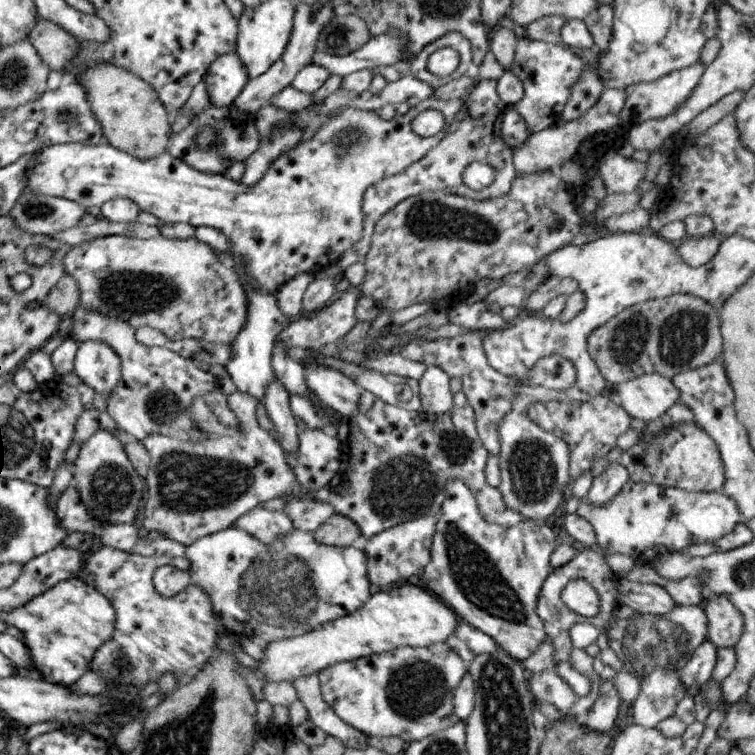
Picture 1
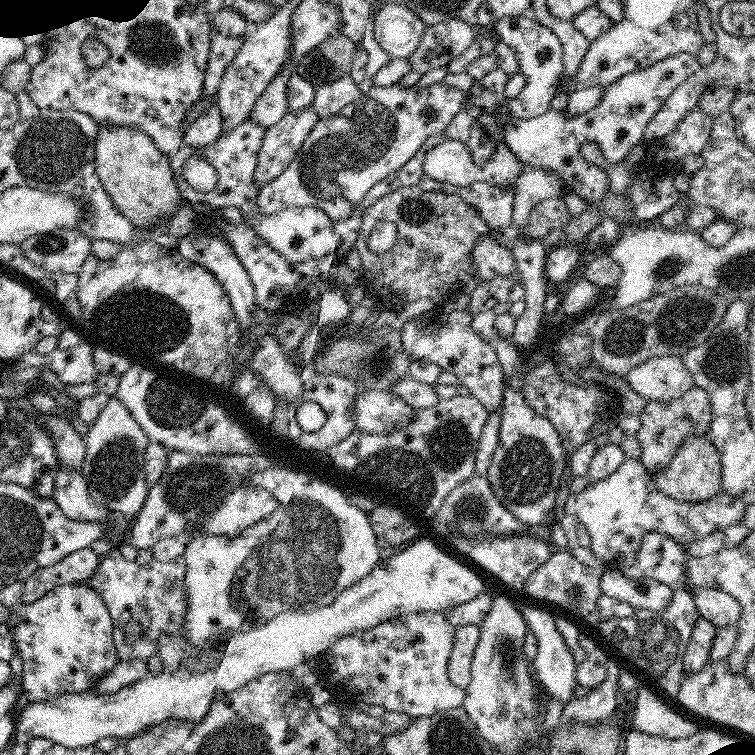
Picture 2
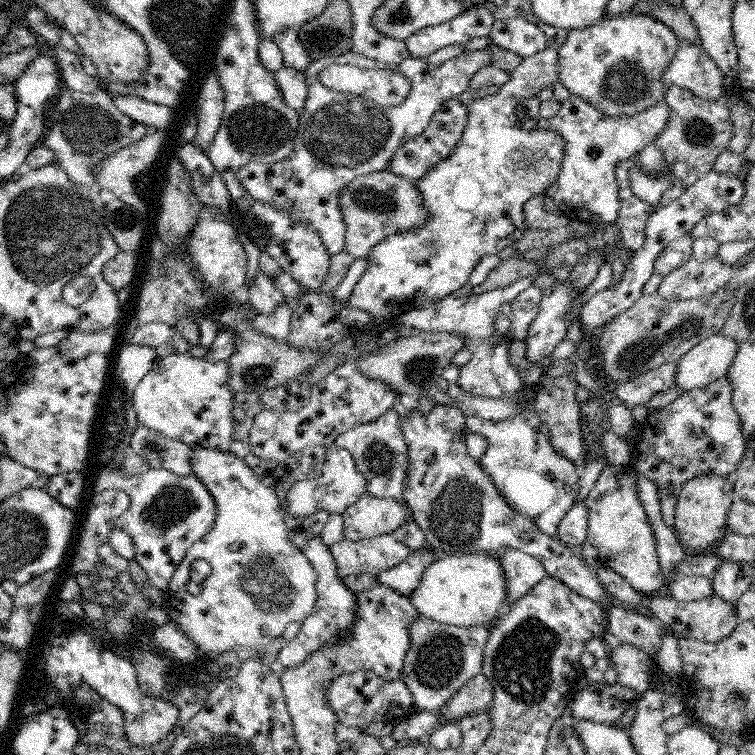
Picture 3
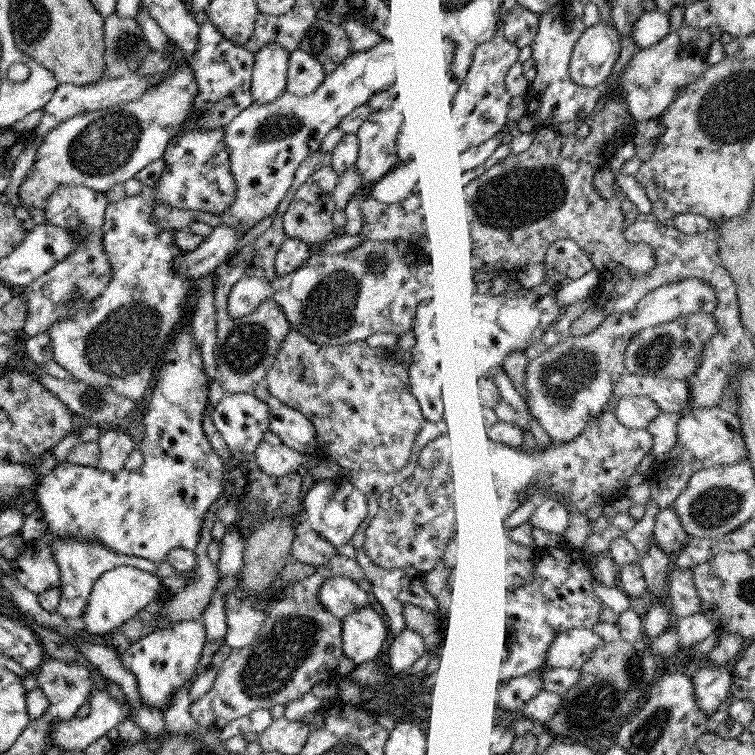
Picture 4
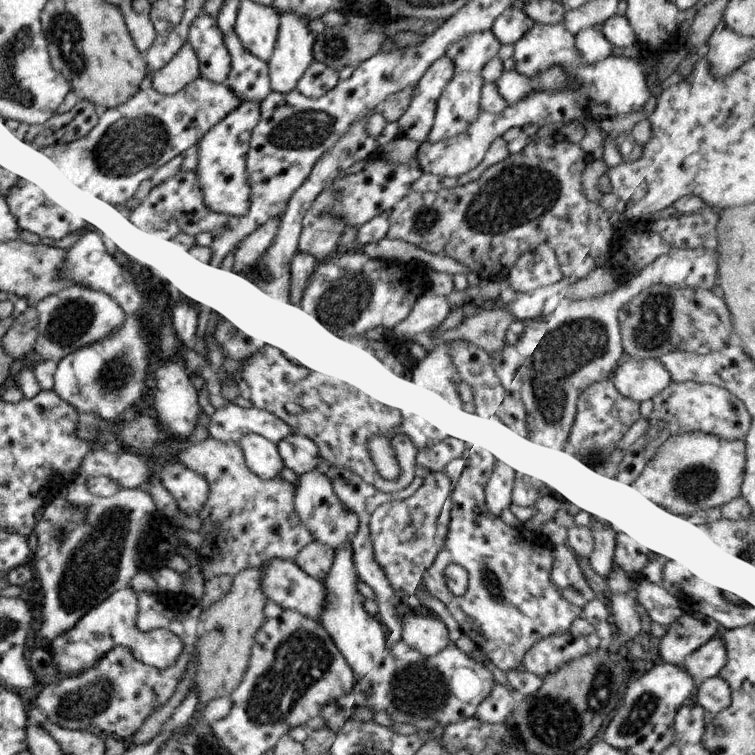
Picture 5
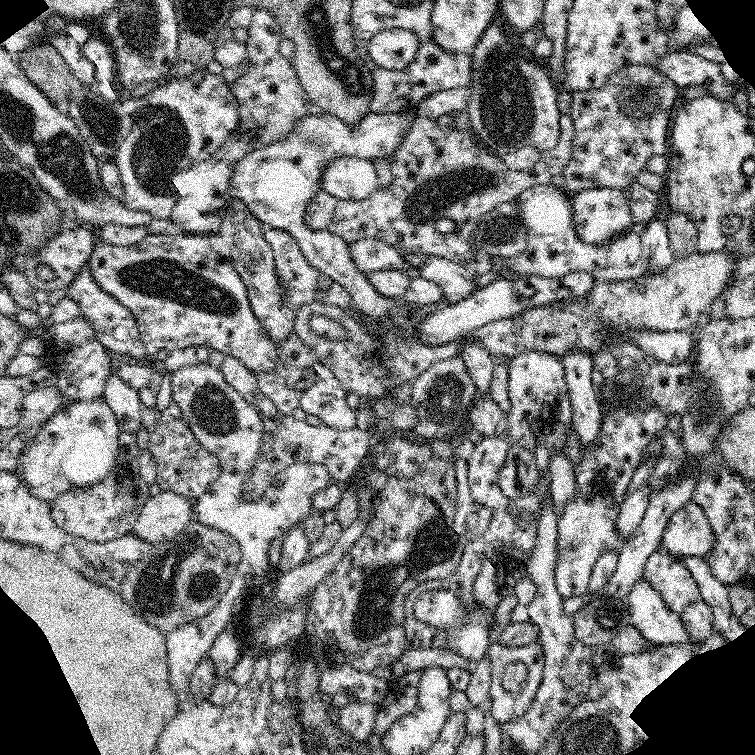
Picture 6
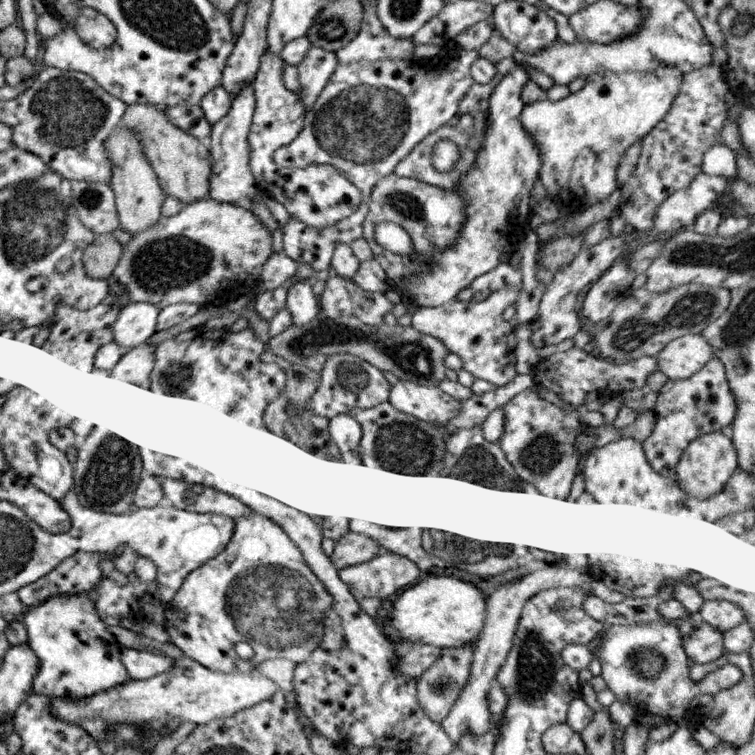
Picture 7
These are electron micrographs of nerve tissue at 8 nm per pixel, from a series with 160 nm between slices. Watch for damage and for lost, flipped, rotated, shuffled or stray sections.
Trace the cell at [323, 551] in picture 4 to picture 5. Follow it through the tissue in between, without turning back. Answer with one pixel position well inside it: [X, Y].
[316, 562]

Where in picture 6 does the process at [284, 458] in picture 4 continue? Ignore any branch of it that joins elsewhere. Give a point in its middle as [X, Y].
[456, 281]

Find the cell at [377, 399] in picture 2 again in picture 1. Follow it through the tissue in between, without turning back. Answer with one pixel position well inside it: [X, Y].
[341, 394]

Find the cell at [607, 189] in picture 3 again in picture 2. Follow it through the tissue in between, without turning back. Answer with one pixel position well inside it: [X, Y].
[617, 124]

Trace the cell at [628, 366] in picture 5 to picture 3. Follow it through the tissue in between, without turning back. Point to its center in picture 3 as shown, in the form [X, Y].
[711, 359]

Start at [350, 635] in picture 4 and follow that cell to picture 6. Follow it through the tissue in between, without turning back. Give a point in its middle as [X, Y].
[276, 181]

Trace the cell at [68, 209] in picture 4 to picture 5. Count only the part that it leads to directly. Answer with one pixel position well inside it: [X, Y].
[78, 315]

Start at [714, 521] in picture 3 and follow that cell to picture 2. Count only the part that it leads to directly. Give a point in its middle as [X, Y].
[694, 475]

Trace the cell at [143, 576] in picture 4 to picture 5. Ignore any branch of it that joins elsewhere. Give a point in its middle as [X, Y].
[111, 624]

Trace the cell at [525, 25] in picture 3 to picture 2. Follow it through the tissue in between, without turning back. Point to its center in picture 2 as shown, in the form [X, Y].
[540, 58]

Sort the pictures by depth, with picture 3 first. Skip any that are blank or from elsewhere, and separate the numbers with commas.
3, 7, 2, 1, 6, 5, 4

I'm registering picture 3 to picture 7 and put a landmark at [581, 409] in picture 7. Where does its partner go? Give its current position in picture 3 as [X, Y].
[569, 427]

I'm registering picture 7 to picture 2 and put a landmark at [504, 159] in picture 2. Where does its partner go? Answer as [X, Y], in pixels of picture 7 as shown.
[508, 156]

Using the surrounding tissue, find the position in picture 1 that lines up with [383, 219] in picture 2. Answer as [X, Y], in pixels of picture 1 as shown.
[385, 225]

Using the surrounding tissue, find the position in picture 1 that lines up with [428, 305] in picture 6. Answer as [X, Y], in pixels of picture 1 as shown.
[293, 395]

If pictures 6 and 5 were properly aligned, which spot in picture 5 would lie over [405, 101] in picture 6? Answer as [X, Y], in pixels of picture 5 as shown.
[177, 598]

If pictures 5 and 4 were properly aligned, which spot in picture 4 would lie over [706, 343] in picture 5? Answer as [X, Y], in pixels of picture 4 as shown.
[716, 369]

